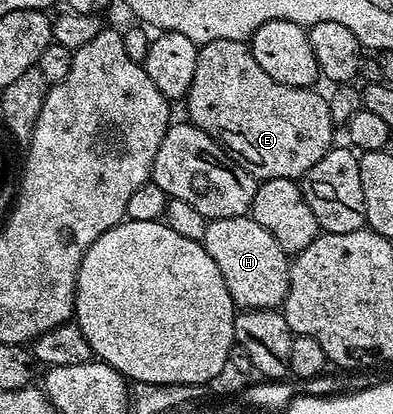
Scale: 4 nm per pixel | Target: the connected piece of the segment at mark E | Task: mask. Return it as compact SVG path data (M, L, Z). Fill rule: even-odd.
M217 40L216 42L208 42L201 45L196 58L196 74L192 74L192 86L186 92L184 107L188 115L189 123L194 124L200 130L204 130L204 134L208 134L214 139L218 145L229 154L230 159L238 163L241 168L248 170L248 174L253 176L255 181L275 180L276 178L284 178L285 180L301 181L308 170L312 170L312 166L316 166L316 162L320 162L320 158L324 158L324 154L328 154L331 148L335 147L334 131L336 125L332 114L330 113L330 101L325 95L321 96L318 90L314 88L297 88L296 86L284 86L284 82L276 82L260 67L260 62L256 62L256 58L252 58L252 50L249 43L245 40Z

